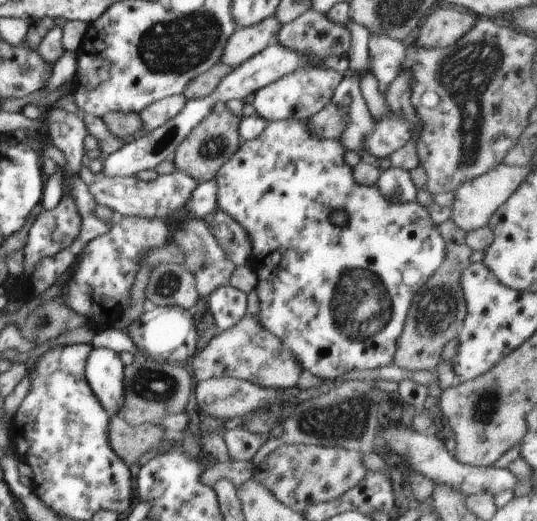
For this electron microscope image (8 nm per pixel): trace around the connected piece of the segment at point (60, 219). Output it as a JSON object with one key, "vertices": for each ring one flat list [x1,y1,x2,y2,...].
{"vertices":[[64,196,52,211,38,209,30,227,27,244,22,253,25,261,25,277,44,258,56,255,68,247,80,233,81,219,74,200]]}

